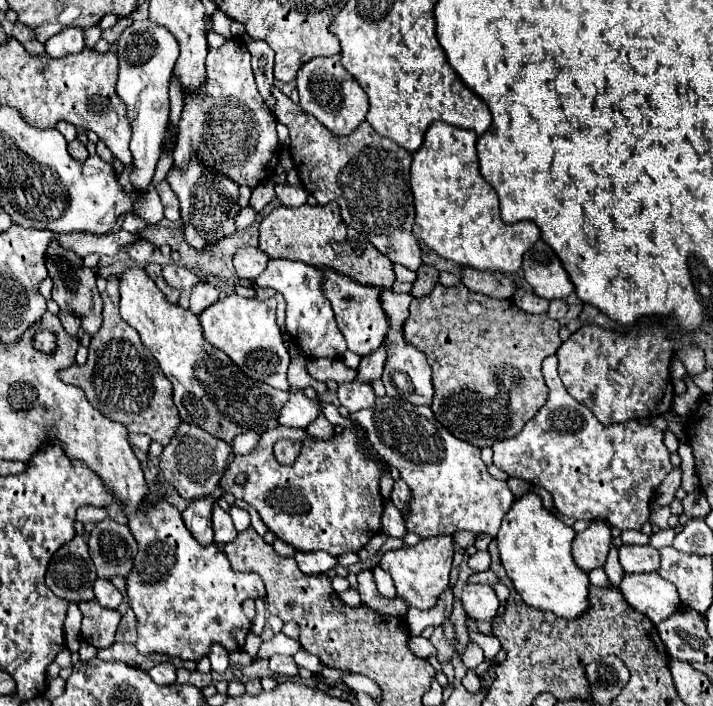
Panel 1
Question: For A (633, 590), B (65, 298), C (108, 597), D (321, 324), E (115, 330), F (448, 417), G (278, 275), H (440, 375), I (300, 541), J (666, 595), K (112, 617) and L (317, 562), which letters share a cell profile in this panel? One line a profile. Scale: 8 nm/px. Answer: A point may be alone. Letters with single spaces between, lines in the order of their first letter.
A J
B
C
D G
E
F H
I
K
L

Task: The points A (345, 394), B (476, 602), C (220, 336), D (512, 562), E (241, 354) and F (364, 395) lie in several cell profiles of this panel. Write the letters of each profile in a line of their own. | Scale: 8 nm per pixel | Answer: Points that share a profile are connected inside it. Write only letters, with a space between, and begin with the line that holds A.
A F
B
C E
D

